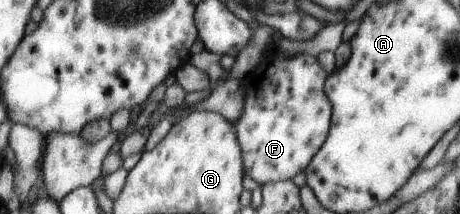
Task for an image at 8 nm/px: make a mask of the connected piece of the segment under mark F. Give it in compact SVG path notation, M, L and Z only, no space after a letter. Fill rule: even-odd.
M277 49L275 51L274 56L264 58L256 66L258 76L262 76L264 80L254 81L254 86L258 84L258 94L266 92L270 96L248 96L244 102L242 116L234 124L236 138L242 150L244 174L248 174L261 187L276 181L292 181L296 174L304 172L324 144L332 124L332 104L324 92L327 74L320 66L318 57L298 53L294 58L282 58L277 54Z

